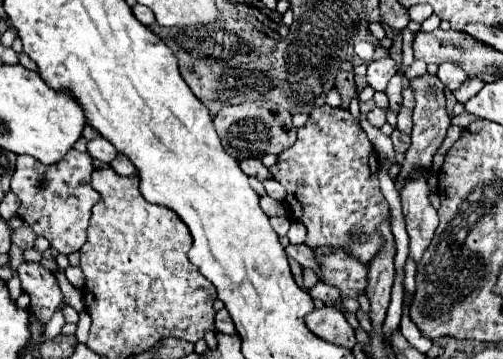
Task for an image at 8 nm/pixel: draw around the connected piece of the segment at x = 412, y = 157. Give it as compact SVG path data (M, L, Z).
M425 73L425 75L421 75L421 77L415 77L415 79L411 79L409 87L411 87L413 93L415 93L413 133L411 133L413 143L411 143L409 151L405 153L405 161L403 161L403 167L401 167L401 173L399 173L399 181L397 181L397 185L395 185L397 189L403 187L405 175L407 175L409 171L413 171L415 165L423 165L425 169L431 165L431 159L433 159L435 151L439 149L439 145L441 145L441 141L443 141L443 137L445 137L445 133L447 133L447 127L451 125L449 113L447 113L447 109L445 109L445 93L443 93L443 91L445 91L445 85L443 85L439 79L435 79L435 75Z

